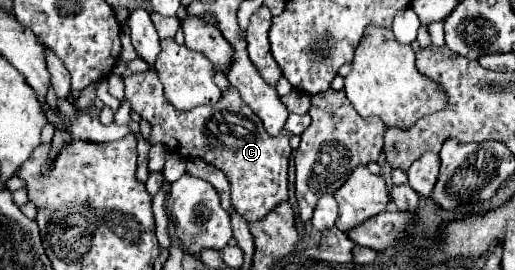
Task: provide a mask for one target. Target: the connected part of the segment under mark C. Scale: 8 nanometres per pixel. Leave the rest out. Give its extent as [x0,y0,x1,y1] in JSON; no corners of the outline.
[122,71,292,221]

